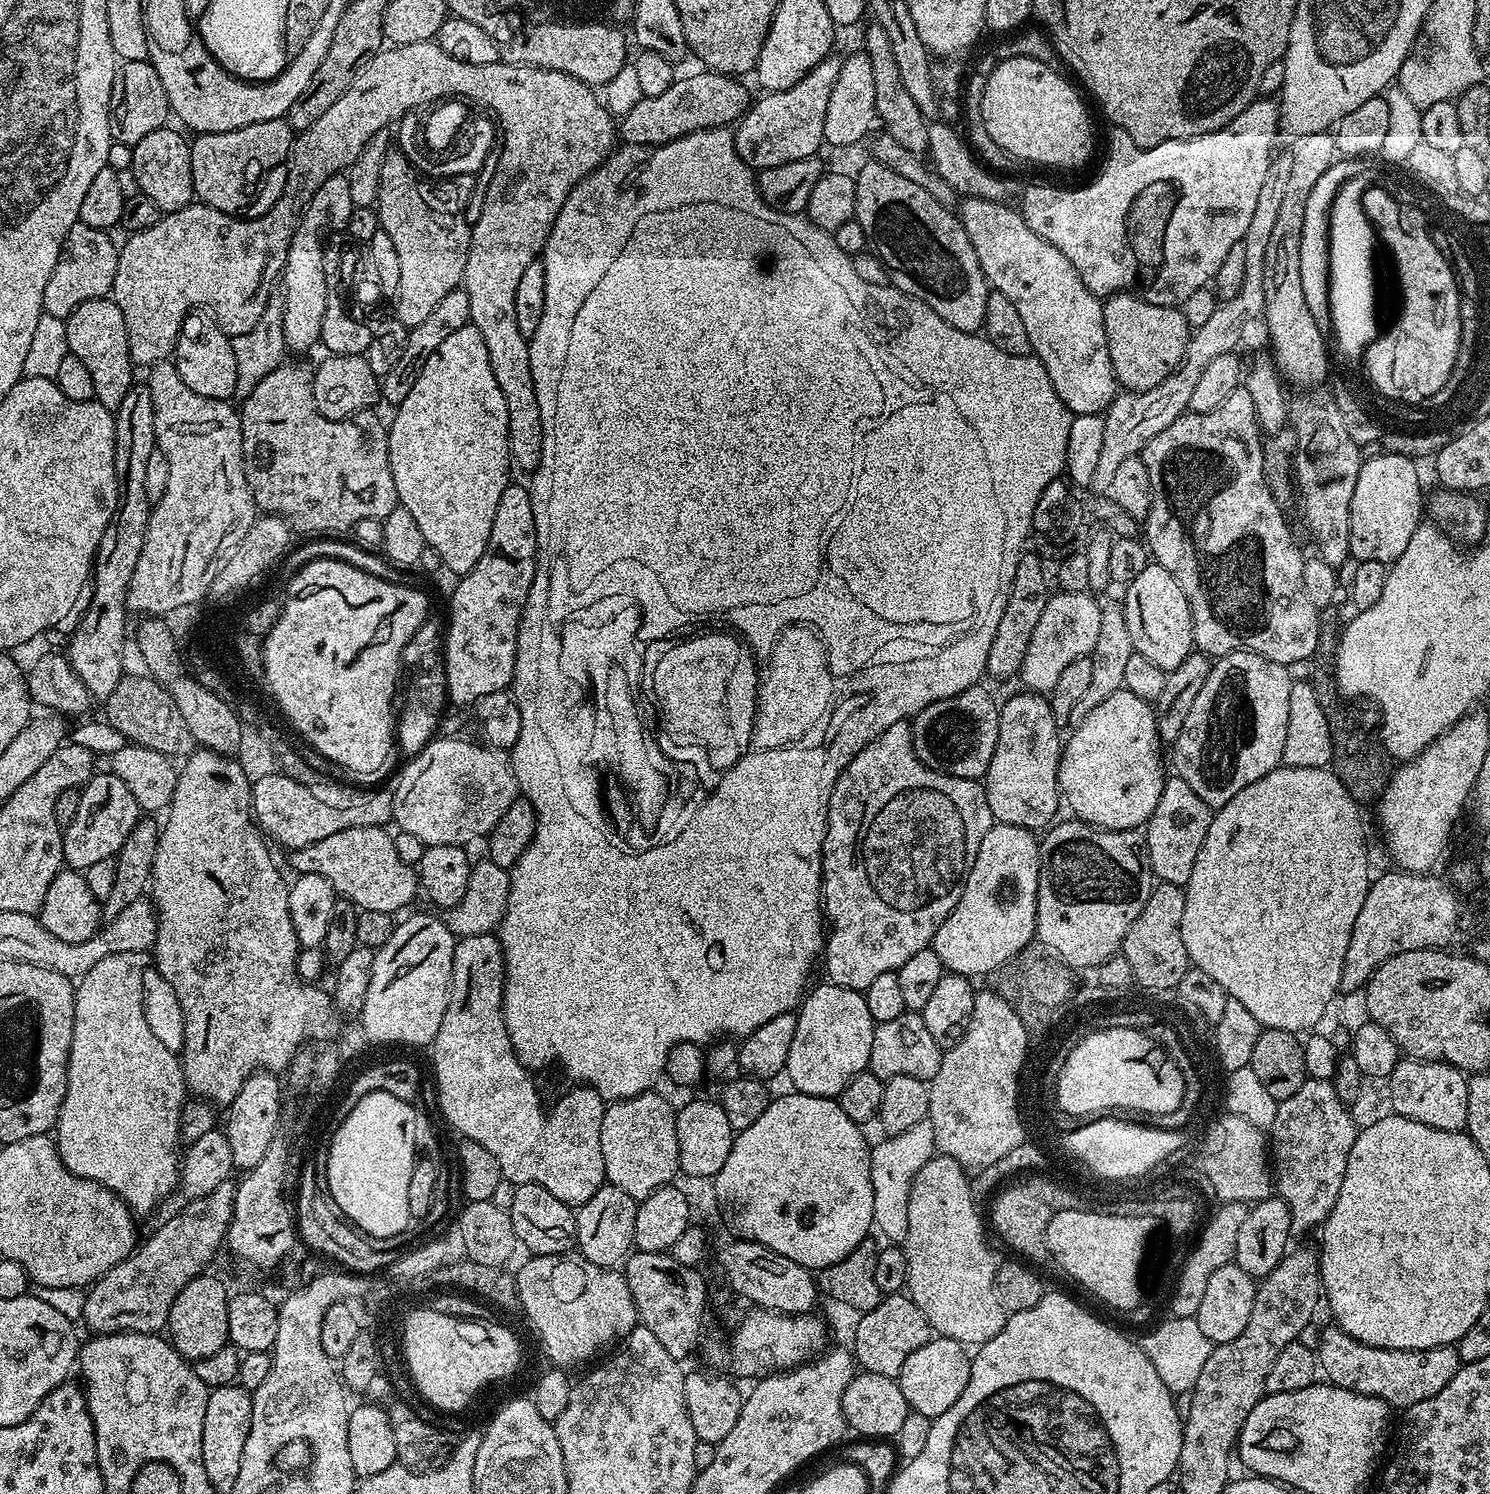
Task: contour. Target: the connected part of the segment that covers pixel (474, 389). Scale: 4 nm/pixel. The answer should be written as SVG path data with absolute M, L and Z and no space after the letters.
M471 322L462 326L462 330L454 330L441 344L430 358L426 358L426 366L422 366L422 374L418 374L414 387L411 388L410 394L402 398L402 402L395 405L394 412L396 417L393 418L392 424L387 425L388 429L388 457L390 458L390 470L394 474L394 486L396 487L396 499L399 507L410 510L410 515L418 522L418 527L422 530L422 538L425 545L431 551L438 554L441 565L445 569L463 574L474 570L478 558L486 550L486 542L490 538L490 526L494 526L494 514L498 510L498 502L502 498L502 490L510 483L508 471L513 471L514 461L511 452L508 451L508 411L506 410L506 394L498 386L497 380L494 379L494 370L490 370L490 354L486 350L486 342L482 342L482 334Z

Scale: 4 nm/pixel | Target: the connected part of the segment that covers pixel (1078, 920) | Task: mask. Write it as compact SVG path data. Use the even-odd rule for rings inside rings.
M1067 819L1053 823L1040 840L1035 939L1046 947L1053 947L1069 969L1092 970L1106 958L1121 951L1130 926L1134 926L1134 918L1142 914L1142 906L1146 906L1150 898L1154 877L1148 861L1148 841L1143 831L1107 832L1104 828L1094 828L1082 820Z

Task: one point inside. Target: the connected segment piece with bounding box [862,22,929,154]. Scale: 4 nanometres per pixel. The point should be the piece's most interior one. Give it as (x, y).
(906, 124)

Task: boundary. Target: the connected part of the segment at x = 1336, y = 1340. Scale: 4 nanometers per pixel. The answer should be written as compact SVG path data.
M1329 1326L1320 1336L1318 1368L1327 1383L1358 1394L1382 1398L1396 1410L1407 1410L1426 1398L1434 1398L1460 1369L1460 1355L1451 1344L1441 1348L1375 1348L1358 1342L1340 1328Z

